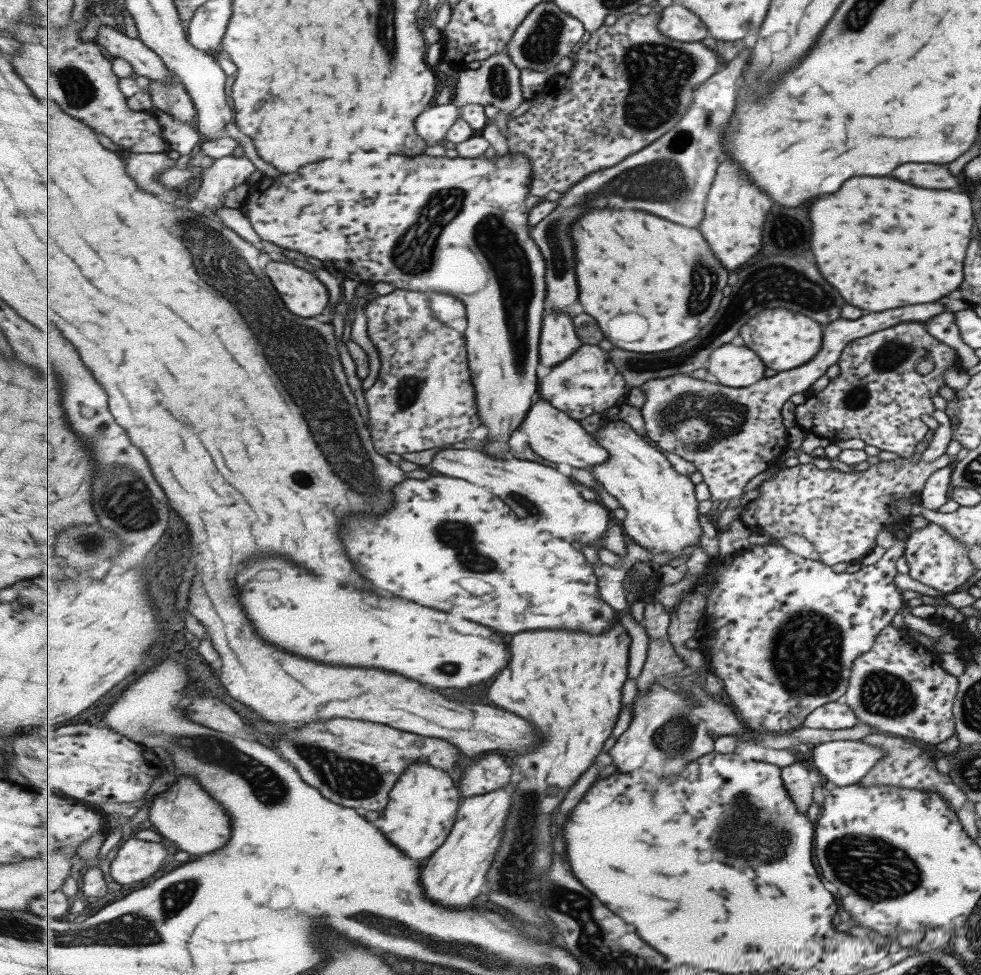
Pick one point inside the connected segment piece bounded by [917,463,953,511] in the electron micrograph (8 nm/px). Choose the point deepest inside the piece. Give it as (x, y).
(935, 491)

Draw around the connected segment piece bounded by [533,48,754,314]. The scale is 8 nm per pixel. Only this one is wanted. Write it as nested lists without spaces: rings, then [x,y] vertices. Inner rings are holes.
[[[745,48],[721,71],[713,75],[695,92],[691,109],[679,124],[667,134],[627,157],[621,164],[588,174],[565,194],[559,206],[539,226],[533,228],[533,238],[547,260],[548,294],[546,306],[552,312],[571,314],[575,302],[579,302],[579,280],[577,280],[577,256],[571,228],[579,218],[591,210],[603,208],[635,208],[653,212],[671,222],[697,228],[705,218],[708,193],[716,180],[721,160],[725,156],[725,127],[731,121],[737,106],[738,88],[754,48]],[[589,200],[589,206],[587,206]],[[629,202],[633,202],[629,206]]]

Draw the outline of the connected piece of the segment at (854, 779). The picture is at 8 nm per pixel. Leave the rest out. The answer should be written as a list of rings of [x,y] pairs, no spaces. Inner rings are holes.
[[[835,740],[811,746],[808,755],[823,781],[829,780],[840,787],[855,784],[865,778],[876,762],[886,756],[886,752],[879,746],[870,746],[862,740]]]

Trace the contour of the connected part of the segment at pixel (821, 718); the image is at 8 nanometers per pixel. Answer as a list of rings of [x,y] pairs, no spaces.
[[[828,702],[827,705],[821,705],[819,708],[812,710],[805,717],[804,727],[825,730],[841,730],[851,728],[857,725],[859,720],[853,713],[849,705],[839,704],[839,702]]]

